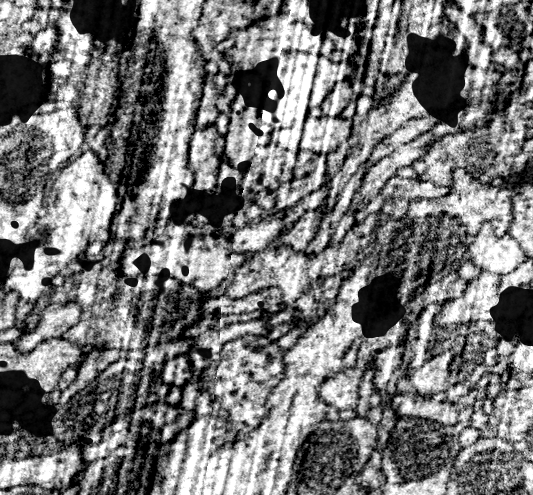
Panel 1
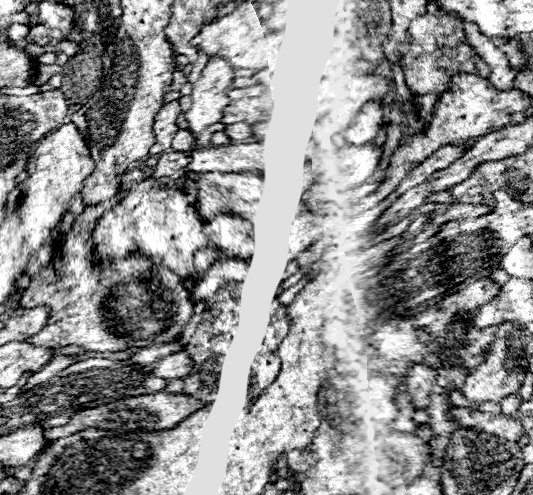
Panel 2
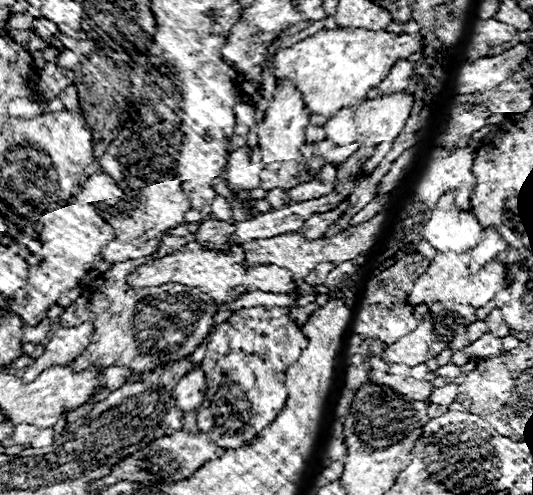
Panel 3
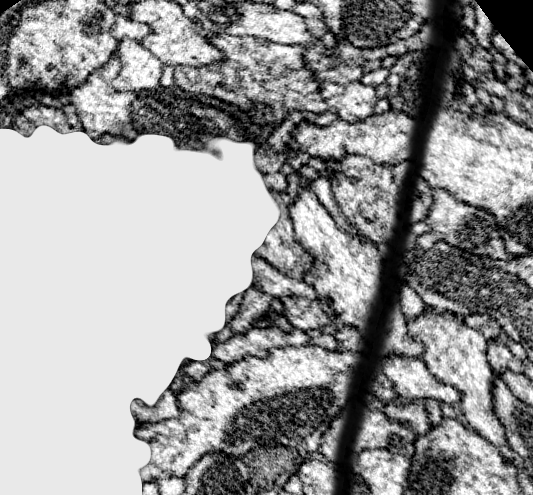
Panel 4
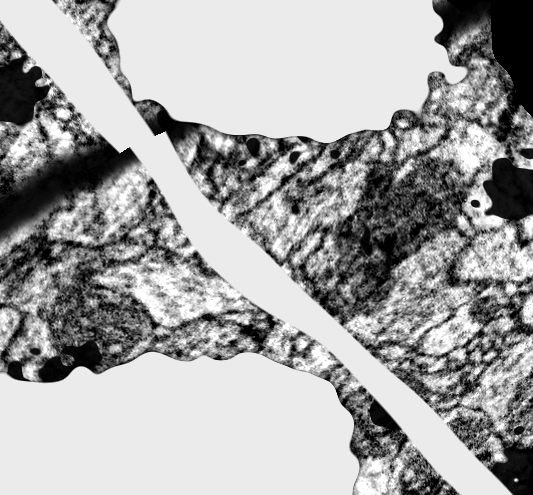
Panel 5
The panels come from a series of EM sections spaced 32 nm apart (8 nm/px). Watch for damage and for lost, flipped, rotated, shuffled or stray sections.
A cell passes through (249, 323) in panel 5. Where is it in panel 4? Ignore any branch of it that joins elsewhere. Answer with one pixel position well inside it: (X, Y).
(322, 186)

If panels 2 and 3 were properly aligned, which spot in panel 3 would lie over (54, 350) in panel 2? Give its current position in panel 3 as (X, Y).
(95, 374)

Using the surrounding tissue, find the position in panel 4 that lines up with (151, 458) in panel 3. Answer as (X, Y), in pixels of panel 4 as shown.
(473, 242)

